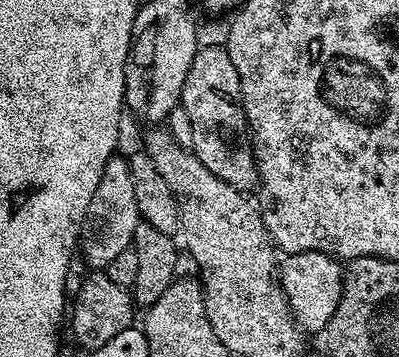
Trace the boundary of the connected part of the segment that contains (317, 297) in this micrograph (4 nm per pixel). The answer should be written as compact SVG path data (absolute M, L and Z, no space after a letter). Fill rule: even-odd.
M313 250L289 254L279 263L278 281L288 298L292 317L300 325L301 330L305 332L325 331L330 316L334 316L334 308L338 308L338 300L342 296L344 266L331 254Z

